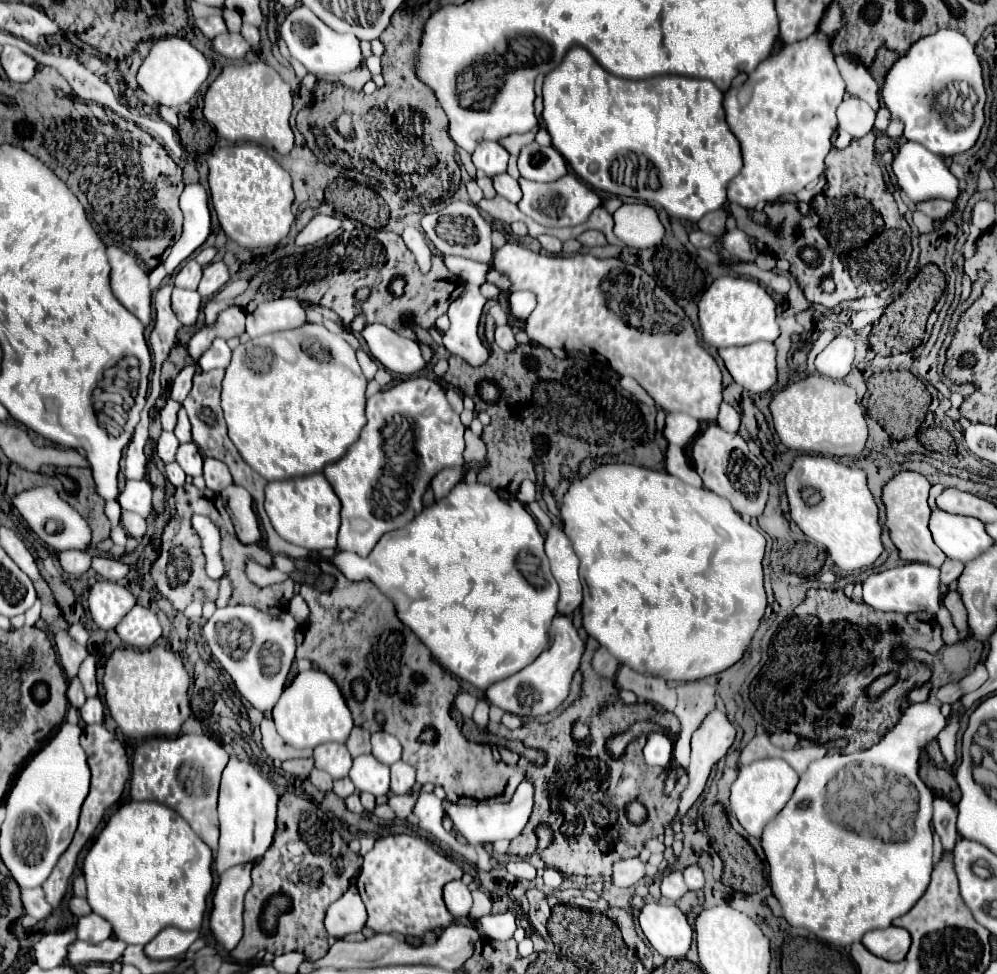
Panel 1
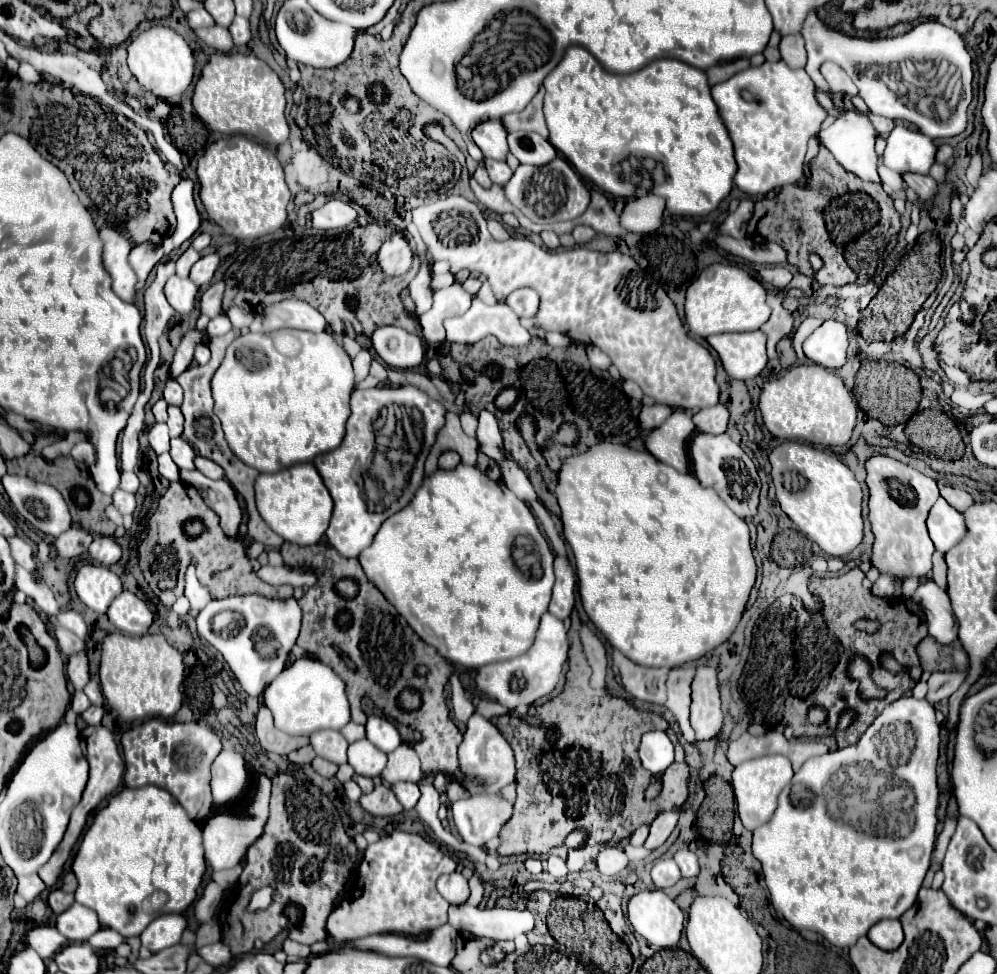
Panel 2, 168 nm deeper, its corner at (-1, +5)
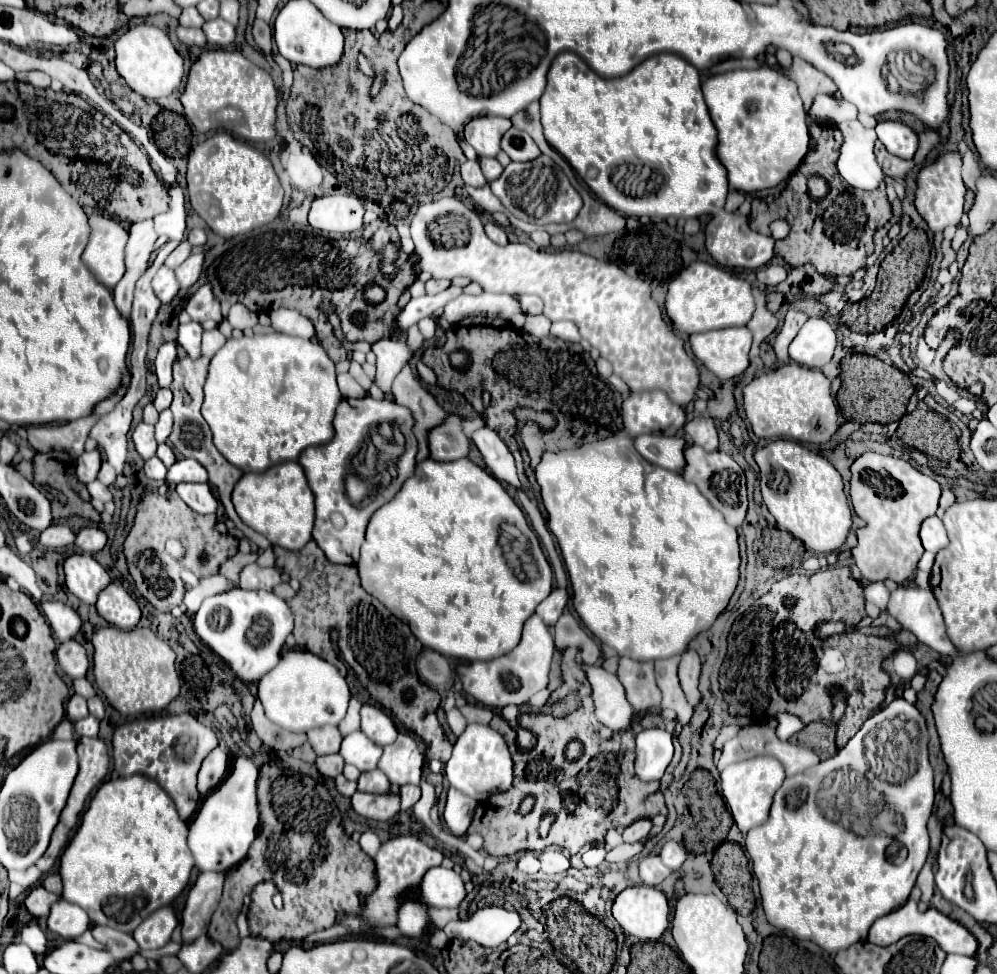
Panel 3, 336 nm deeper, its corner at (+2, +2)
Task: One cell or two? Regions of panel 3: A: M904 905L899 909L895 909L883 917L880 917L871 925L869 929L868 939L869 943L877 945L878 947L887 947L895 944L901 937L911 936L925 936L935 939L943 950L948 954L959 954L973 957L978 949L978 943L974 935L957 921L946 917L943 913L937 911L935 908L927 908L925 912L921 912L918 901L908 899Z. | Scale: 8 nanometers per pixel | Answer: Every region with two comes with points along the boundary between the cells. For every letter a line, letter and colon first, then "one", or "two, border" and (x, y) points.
A: one

